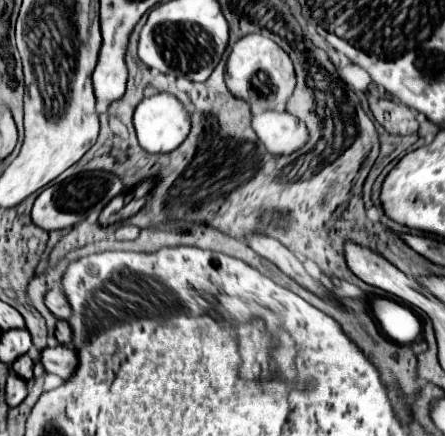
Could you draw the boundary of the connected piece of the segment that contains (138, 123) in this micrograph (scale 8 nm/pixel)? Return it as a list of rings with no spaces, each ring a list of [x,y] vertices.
[[[155,93],[151,97],[145,97],[135,109],[133,123],[135,123],[139,145],[149,153],[171,153],[187,139],[191,131],[189,111],[171,93]]]

